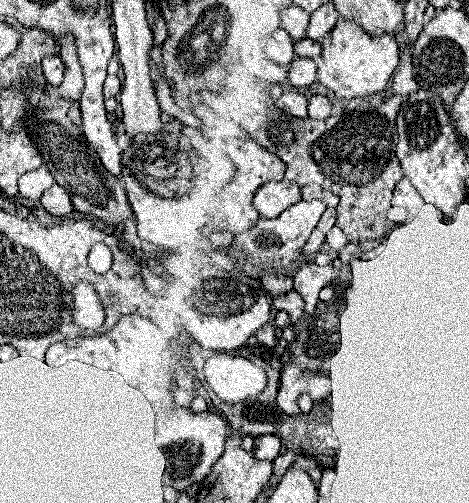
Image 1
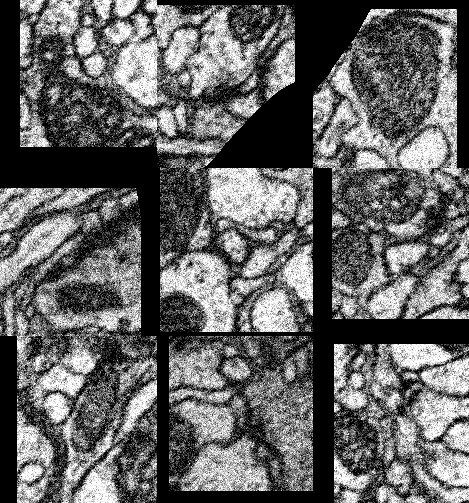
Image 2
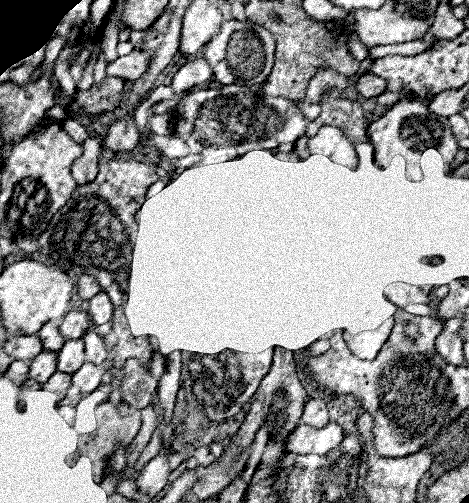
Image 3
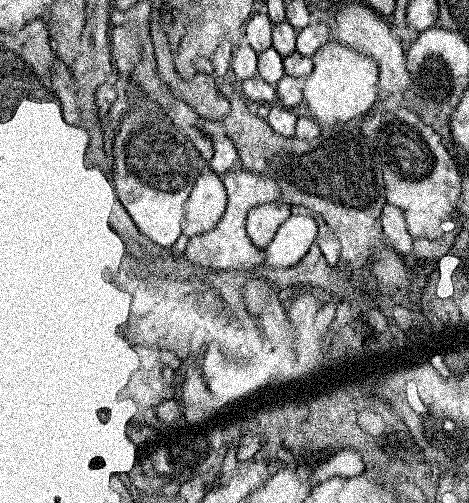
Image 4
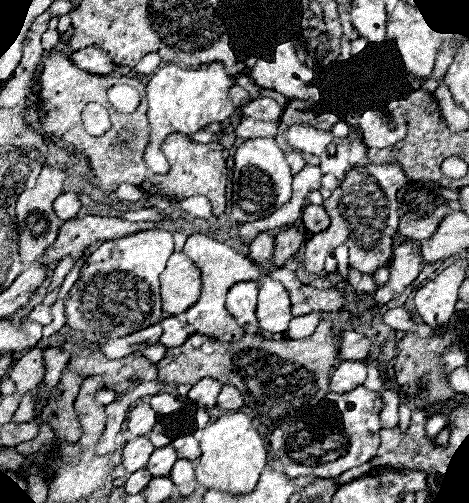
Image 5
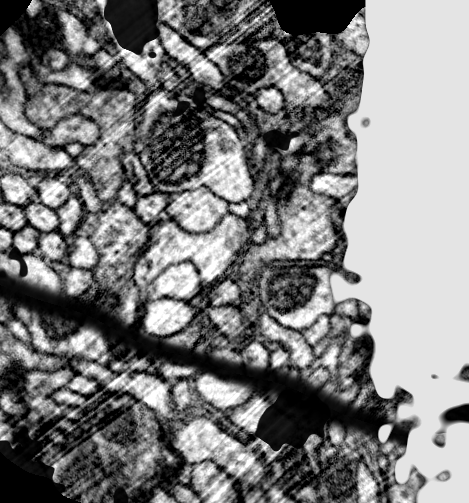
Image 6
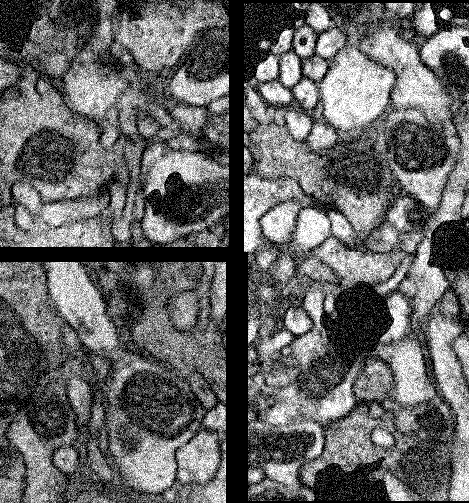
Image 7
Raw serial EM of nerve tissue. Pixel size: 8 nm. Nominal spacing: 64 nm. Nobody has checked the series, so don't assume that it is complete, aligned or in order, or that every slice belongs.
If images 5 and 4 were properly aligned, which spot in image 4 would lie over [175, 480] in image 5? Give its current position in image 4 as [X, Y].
[307, 32]

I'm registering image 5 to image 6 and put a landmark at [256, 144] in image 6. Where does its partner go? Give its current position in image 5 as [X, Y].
[114, 221]

